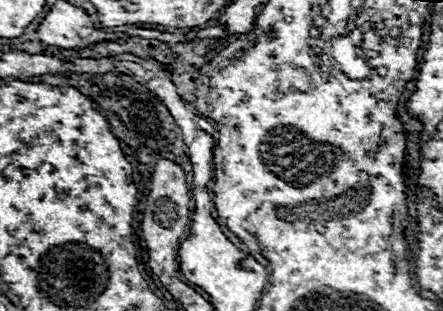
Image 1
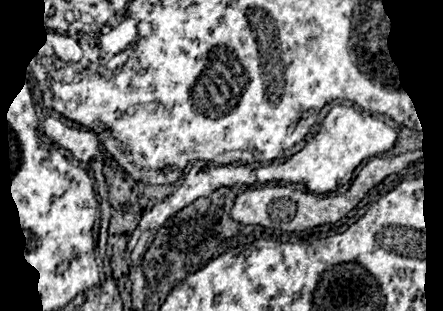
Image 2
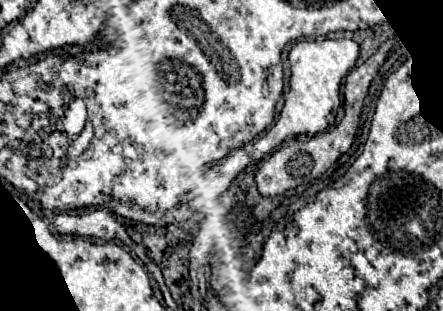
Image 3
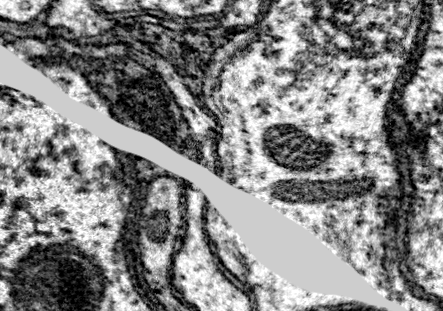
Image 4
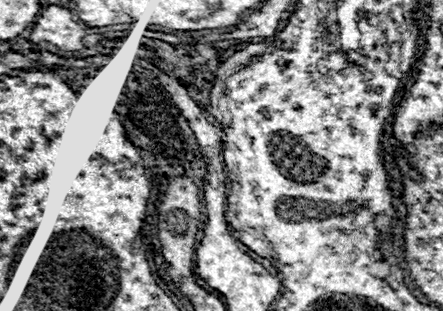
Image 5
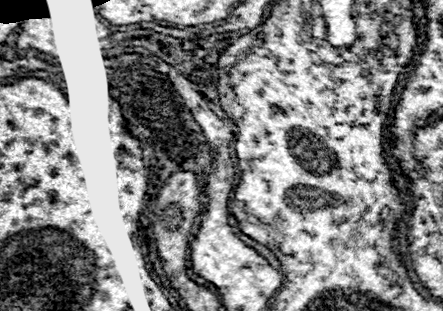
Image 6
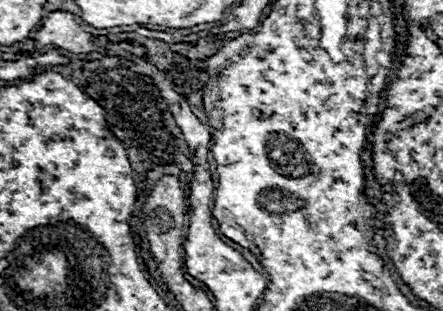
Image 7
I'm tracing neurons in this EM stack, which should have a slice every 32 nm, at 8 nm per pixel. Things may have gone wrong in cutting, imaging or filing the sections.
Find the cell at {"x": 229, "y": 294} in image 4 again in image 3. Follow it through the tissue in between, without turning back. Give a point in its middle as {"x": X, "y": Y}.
{"x": 317, "y": 68}

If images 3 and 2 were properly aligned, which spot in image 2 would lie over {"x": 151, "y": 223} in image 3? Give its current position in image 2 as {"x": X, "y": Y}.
{"x": 127, "y": 171}

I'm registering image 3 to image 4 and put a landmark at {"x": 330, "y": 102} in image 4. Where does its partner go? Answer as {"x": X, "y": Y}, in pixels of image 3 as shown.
{"x": 128, "y": 100}

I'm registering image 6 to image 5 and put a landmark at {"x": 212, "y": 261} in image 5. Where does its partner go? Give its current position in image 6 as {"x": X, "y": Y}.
{"x": 207, "y": 254}

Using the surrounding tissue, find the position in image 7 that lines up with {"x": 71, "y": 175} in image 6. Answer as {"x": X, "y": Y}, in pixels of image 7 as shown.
{"x": 88, "y": 172}

